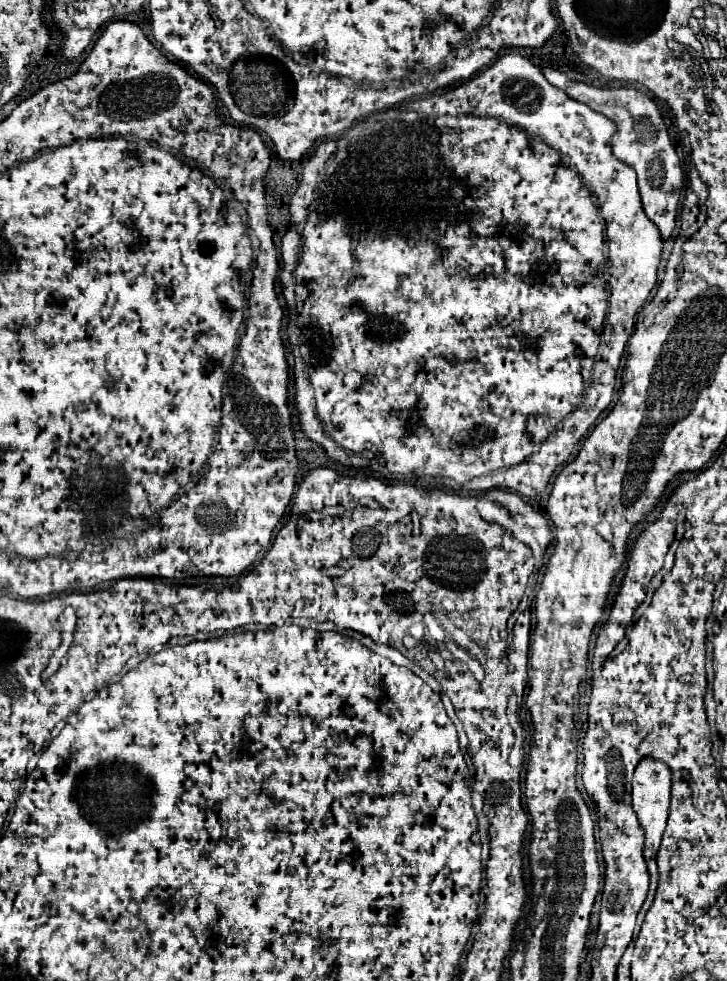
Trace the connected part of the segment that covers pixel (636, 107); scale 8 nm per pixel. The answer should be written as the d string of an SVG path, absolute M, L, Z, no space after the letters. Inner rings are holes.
M548 78L552 84L560 86L570 98L588 104L592 110L608 116L616 126L616 134L610 140L612 152L618 160L632 166L638 174L638 188L642 196L642 208L646 216L660 228L662 238L668 238L674 230L678 198L682 188L682 168L678 154L668 138L668 130L658 112L658 106L644 92L624 86L624 88L596 88L584 82L572 82L566 78Z

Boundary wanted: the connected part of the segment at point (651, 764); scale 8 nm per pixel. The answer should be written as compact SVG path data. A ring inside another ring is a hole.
M642 758L636 766L636 772L634 772L634 782L632 782L632 804L634 804L634 810L638 814L638 820L644 828L644 834L646 834L646 842L644 842L644 858L648 862L648 872L650 872L650 892L648 892L648 898L642 906L642 910L638 912L640 918L648 912L652 900L654 900L654 894L656 894L656 886L658 886L658 866L656 866L656 852L658 852L658 846L660 846L660 840L662 840L662 834L664 834L664 828L666 828L666 820L668 820L668 808L670 808L670 786L672 786L672 772L668 770L668 766L664 762L656 762L652 758Z

